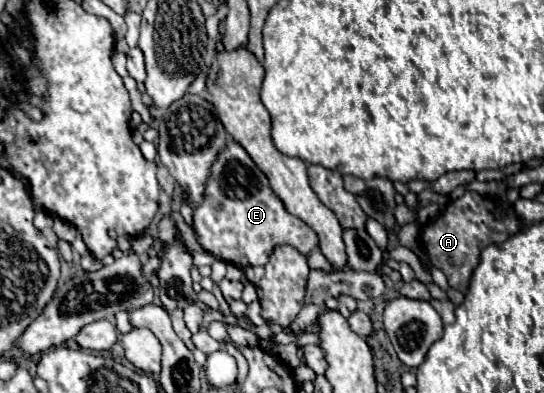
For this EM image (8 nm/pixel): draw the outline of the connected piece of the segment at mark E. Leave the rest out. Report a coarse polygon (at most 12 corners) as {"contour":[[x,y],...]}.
{"contour":[[236,141],[212,163],[192,223],[200,247],[236,267],[266,265],[314,231],[282,207]]}

